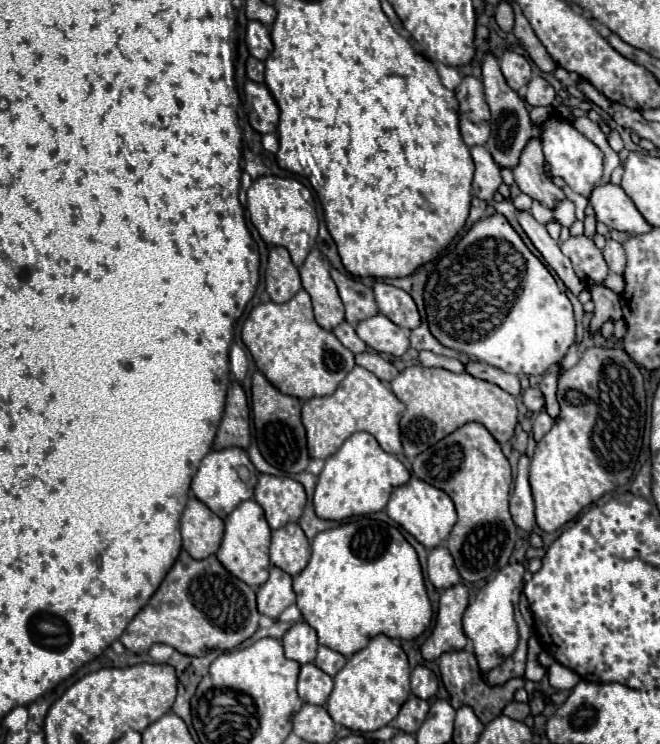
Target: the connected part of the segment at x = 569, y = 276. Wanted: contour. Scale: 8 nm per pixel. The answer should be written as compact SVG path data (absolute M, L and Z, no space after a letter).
M518 212L518 222L522 226L522 230L526 232L526 236L532 240L534 248L542 254L542 258L546 260L546 264L558 274L558 278L564 282L564 286L572 292L578 294L586 288L586 284L574 274L570 260L560 252L556 240L550 238L550 234L546 232L546 226L536 222L532 218L530 212Z

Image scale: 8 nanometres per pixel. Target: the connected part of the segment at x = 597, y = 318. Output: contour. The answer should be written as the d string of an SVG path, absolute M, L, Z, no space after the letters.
M592 284L592 302L594 302L594 314L590 320L590 336L600 332L604 322L612 320L618 322L622 318L620 312L620 296L612 290L604 288L602 284Z

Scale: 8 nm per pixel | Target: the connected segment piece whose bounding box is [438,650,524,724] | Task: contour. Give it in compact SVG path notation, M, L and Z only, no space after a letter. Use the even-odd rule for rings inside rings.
M466 650L446 652L444 656L440 656L438 668L440 668L442 684L444 684L444 688L446 688L448 694L450 694L450 704L452 704L454 708L470 706L482 724L488 724L488 722L492 722L496 716L500 716L502 710L506 708L506 704L514 702L514 692L524 686L524 678L512 678L508 684L504 684L504 686L500 686L500 688L488 688L488 686L484 684L482 676L480 676L476 656L474 656L472 652L466 652Z

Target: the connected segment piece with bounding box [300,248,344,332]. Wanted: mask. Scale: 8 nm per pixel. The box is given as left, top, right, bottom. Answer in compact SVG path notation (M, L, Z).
M314 248L306 262L300 268L302 288L310 294L316 322L324 330L334 330L340 322L344 322L344 304L338 296L336 284L330 278L330 262L328 258Z

